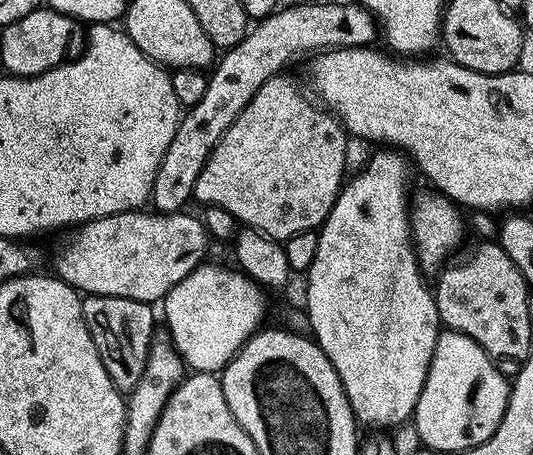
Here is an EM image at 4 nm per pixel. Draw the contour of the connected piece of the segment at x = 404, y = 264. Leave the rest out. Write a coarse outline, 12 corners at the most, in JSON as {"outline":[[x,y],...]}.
{"outline":[[409,160],[340,188],[306,272],[357,420],[413,418],[442,324]]}

